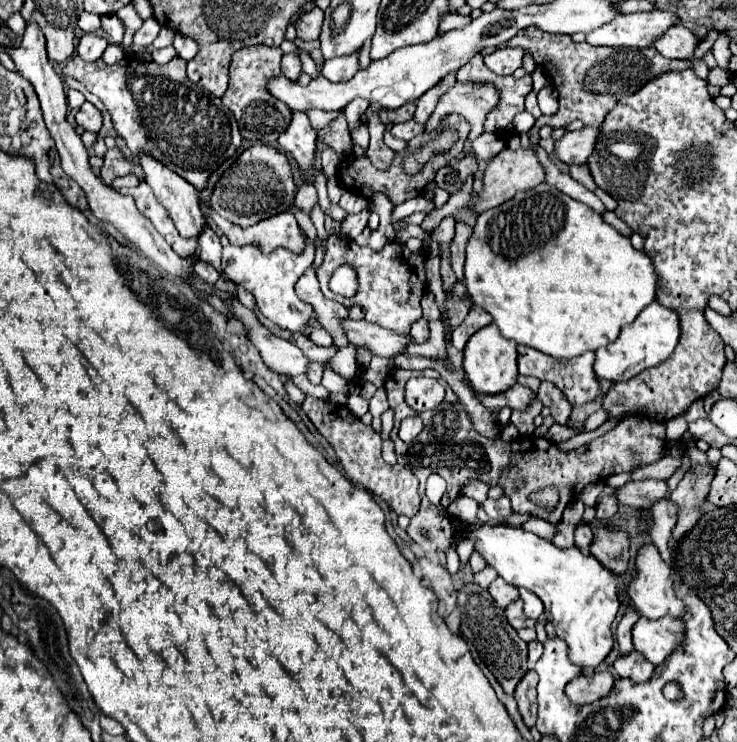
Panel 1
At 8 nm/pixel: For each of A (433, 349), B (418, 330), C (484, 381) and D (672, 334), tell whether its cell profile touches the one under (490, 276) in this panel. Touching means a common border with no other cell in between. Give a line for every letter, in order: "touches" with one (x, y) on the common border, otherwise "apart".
A: apart
B: apart
C: touches (502, 335)
D: touches (625, 326)

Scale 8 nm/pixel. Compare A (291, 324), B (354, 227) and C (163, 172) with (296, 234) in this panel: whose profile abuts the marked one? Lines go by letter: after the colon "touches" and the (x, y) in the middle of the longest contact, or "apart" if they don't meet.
A: touches (275, 247)
B: apart
C: touches (201, 210)

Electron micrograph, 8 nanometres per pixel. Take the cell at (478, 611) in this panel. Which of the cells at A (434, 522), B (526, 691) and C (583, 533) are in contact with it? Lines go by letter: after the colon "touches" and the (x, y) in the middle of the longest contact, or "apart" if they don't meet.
A: apart
B: touches (519, 681)
C: apart

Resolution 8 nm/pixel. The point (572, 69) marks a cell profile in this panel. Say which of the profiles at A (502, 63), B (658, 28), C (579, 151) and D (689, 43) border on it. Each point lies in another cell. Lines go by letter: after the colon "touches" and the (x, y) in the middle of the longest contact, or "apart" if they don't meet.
A: touches (516, 46)
B: touches (617, 47)
C: touches (593, 124)
D: touches (669, 57)

